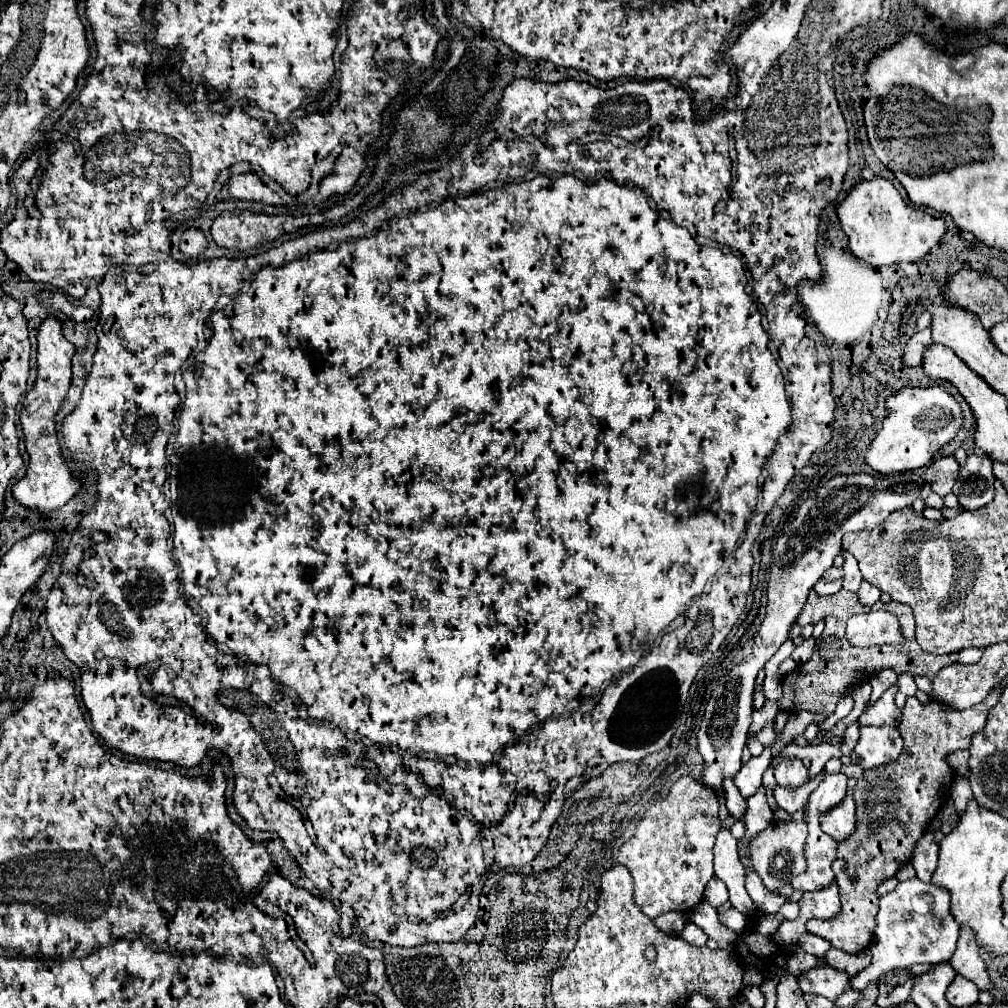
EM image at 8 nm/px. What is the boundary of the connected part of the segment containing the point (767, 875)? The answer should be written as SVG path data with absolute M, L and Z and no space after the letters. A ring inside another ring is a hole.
M771 822L755 840L751 840L751 862L753 870L761 876L767 890L775 890L779 886L787 886L797 874L805 872L805 838L807 824L805 822Z

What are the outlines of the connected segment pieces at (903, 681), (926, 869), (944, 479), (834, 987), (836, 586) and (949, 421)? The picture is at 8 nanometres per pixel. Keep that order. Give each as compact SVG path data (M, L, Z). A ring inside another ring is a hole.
M901 674L897 686L899 686L899 690L905 692L907 696L915 696L915 692L917 692L917 686L915 686L915 680L913 680L911 674Z
M927 830L919 842L915 844L913 850L913 868L917 872L917 878L923 882L931 882L931 874L937 866L937 856L939 856L939 842L935 840L935 836Z
M941 456L935 458L923 474L923 480L927 484L931 484L931 490L937 492L939 496L945 496L951 492L953 484L955 484L955 476L957 476L957 460L953 456Z
M817 966L799 976L799 988L801 992L821 994L829 1000L835 1000L849 988L849 976L847 972L839 972L831 966Z
M821 578L821 582L817 582L817 586L815 586L817 594L821 594L821 596L825 596L825 594L835 594L835 592L839 592L841 588L843 588L843 578L839 578L839 580L835 580L835 582L827 582L827 580Z
M941 386L901 388L885 400L885 408L887 416L883 418L883 428L877 432L865 454L865 462L883 476L927 466L937 450L955 438L963 424L959 404Z

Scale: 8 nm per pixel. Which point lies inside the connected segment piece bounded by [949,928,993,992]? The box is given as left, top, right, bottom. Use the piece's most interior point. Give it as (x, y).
(965, 961)

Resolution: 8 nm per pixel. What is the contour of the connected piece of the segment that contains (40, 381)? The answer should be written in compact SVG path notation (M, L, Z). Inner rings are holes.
M55 316L45 318L37 332L37 380L33 390L27 392L23 410L19 414L23 434L25 434L25 448L29 452L29 464L27 464L27 474L13 486L13 496L25 508L51 512L67 504L81 490L81 478L75 476L67 466L55 432L55 414L59 412L71 386L73 354L75 354L75 346L65 340L61 322Z

